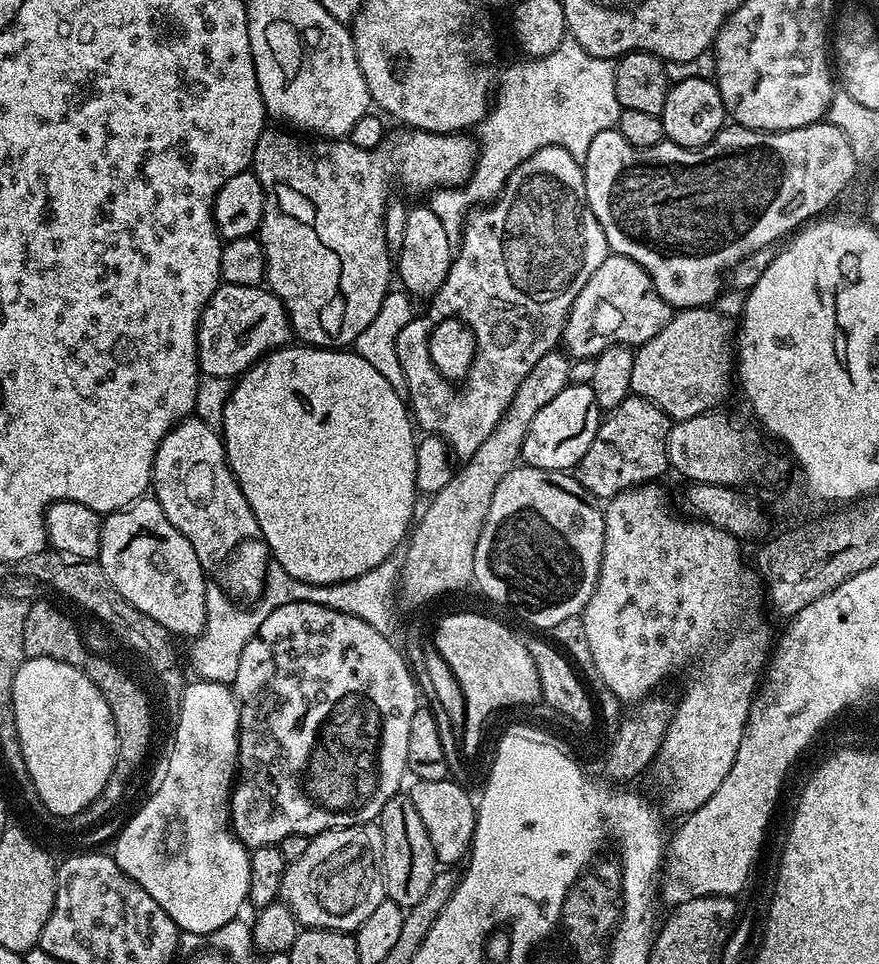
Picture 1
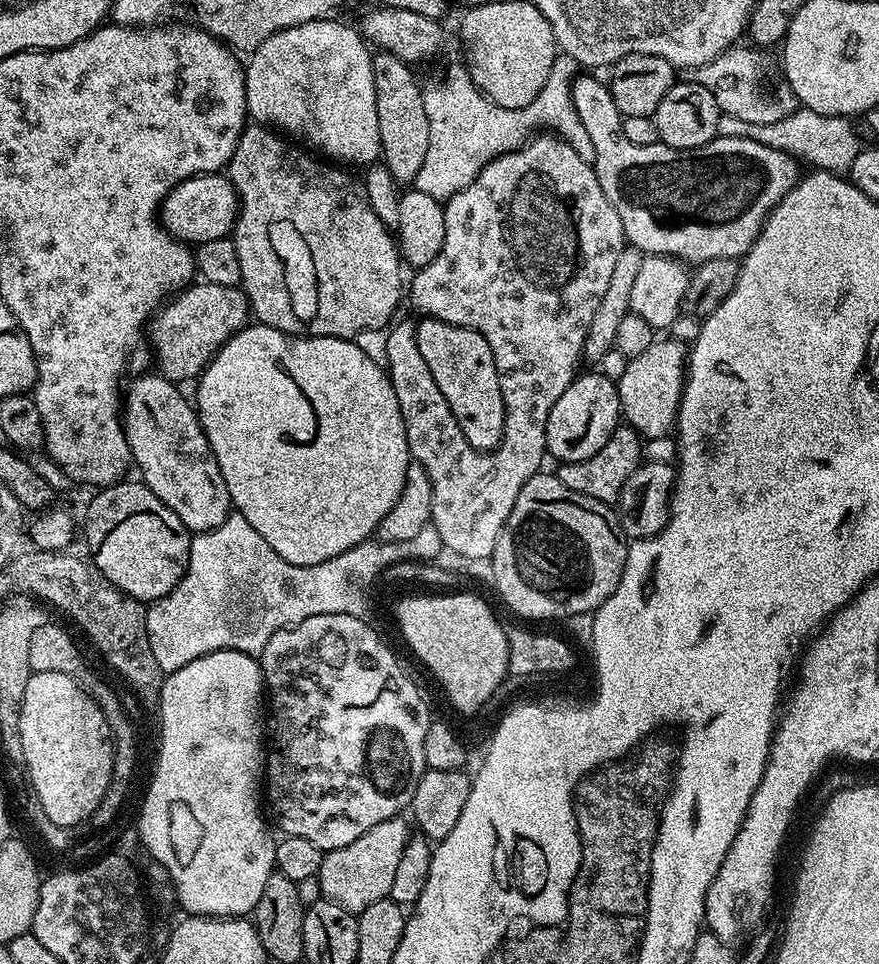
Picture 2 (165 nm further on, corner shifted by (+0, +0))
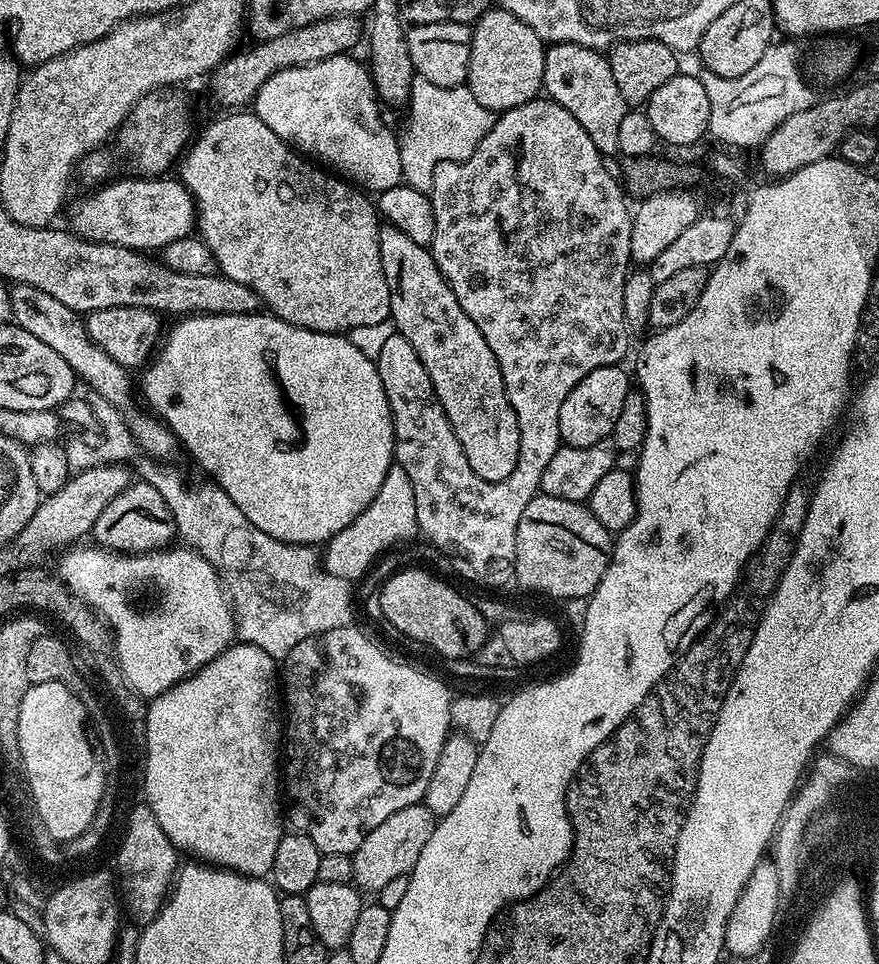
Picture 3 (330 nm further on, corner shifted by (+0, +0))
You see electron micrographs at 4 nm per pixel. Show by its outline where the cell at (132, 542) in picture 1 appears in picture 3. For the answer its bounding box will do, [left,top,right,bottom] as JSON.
[91,482,176,554]

